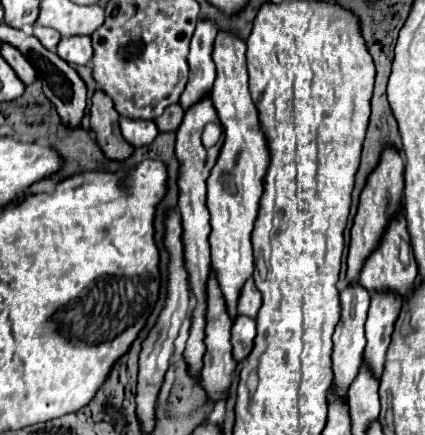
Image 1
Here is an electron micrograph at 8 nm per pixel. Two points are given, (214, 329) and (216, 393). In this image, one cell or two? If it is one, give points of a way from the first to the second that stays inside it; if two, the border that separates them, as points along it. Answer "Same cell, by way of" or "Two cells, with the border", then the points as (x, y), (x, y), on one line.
Same cell, by way of (219, 361)

